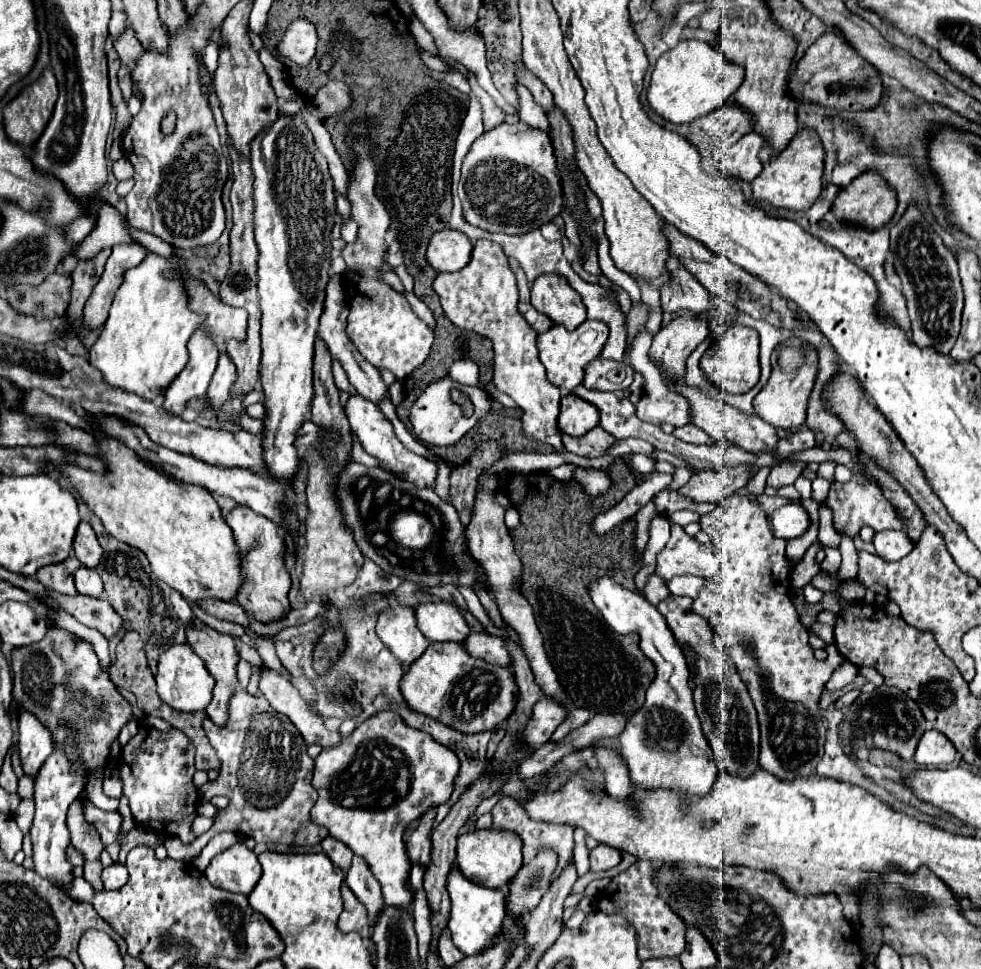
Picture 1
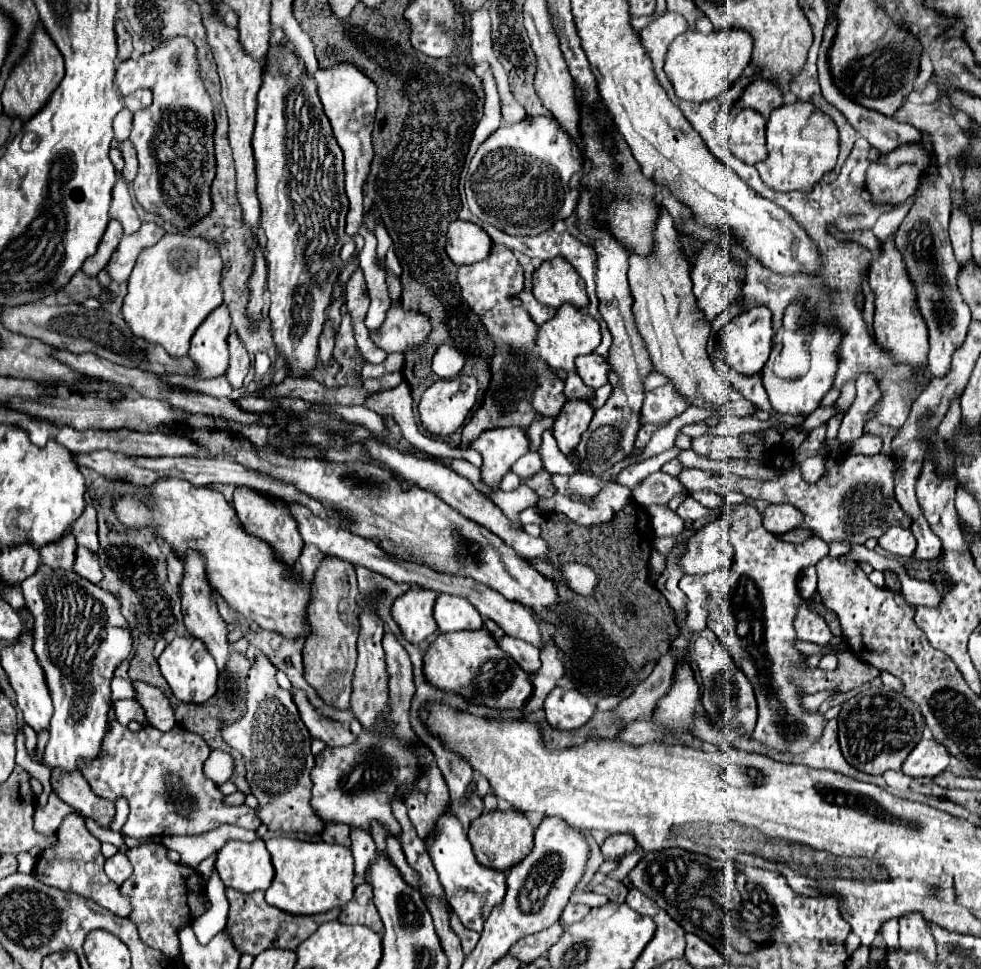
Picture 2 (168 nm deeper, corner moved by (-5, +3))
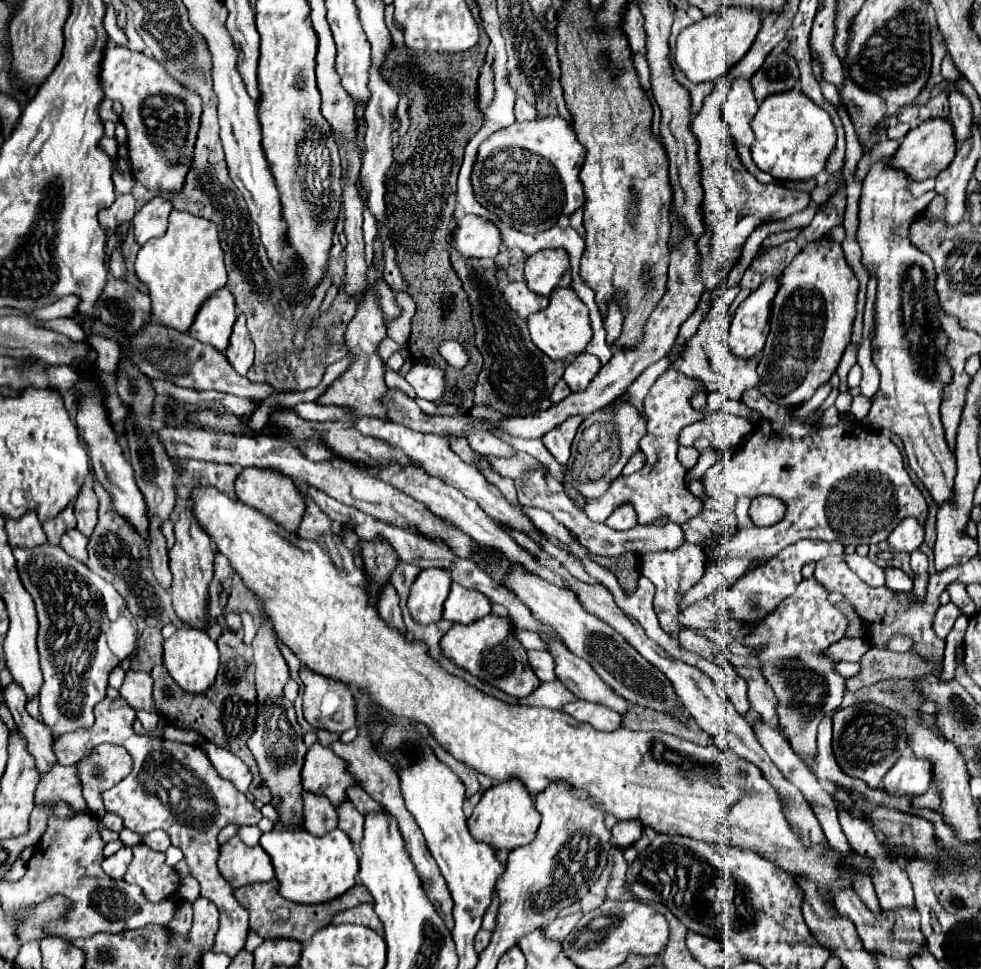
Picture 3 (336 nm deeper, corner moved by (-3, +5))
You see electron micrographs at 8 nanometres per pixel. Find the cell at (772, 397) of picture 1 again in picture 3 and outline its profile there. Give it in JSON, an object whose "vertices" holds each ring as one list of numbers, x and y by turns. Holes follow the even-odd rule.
{"vertices":[[823,238,805,246,803,252,793,258,793,262,785,268,781,276,781,286,771,308,771,332,767,336,767,344,765,350,761,352,761,360,757,366,761,378,759,390,763,392,763,396,767,396,771,402,779,406,795,408,809,400,819,386,831,380,847,344,851,342,857,290,859,282,849,264,845,262,841,244]]}

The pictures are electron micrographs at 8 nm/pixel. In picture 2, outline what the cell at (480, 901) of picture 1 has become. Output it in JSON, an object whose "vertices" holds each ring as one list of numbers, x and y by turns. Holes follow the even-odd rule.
{"vertices":[[451,806,443,810,441,818,437,818,433,830,429,832,429,836,425,840,427,840,427,848,429,848,431,860,435,864,435,870,439,874,445,894,449,898,449,906,455,910,455,914,459,916,459,920,463,922,465,928,481,932,483,922,491,914,493,906,497,906,505,896,505,888,507,888,505,872,487,868,477,862,471,842,469,842,467,834,463,832,463,826,461,826,459,818,453,814]]}

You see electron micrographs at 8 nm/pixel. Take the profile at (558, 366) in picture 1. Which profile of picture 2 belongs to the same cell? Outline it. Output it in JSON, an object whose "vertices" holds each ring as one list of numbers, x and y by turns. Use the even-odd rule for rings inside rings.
{"vertices":[[561,304,557,308,557,314,539,326,537,330,537,354,543,362,547,362,551,368,561,368,567,372,575,372,573,360,579,354,591,354,601,342,601,332,597,320,593,320,587,312,587,308,575,308,571,304]]}

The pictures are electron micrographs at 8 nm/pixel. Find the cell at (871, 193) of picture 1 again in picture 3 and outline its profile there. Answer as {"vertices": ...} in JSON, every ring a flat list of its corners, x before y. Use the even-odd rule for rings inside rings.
{"vertices":[[927,120,917,128,911,128,907,132,907,136,903,138,901,146,897,148,897,152,891,156,889,166,895,170,901,170,907,174,909,180,927,180,927,178,935,178,941,170,945,170,949,166,949,162,955,156,955,138,953,138,953,130,949,120]]}

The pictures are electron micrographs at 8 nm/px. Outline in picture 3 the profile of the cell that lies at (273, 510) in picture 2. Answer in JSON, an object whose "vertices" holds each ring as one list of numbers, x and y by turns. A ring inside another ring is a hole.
{"vertices":[[243,468,243,472,235,480,235,494,243,504,263,512,275,524,281,524,281,528,285,528,287,532,297,532,303,520,305,498,297,492,293,480,283,474,271,470,259,470,259,468]]}

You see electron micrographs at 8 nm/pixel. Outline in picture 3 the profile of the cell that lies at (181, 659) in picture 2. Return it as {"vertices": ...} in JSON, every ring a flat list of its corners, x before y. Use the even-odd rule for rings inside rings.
{"vertices":[[183,626,169,640,165,640,163,648,165,648,165,654,163,654,165,668,167,668,169,676,185,692,197,694,197,692,205,692,207,688,211,688,215,674,217,674,217,668,219,668,219,652,217,652,215,642,207,636,207,632]]}

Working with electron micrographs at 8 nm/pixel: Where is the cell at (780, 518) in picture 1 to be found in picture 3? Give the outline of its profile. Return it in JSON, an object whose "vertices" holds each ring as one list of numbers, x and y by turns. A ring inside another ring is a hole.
{"vertices":[[771,496,753,498,751,508,749,508,749,516,751,516,753,524,759,528,777,524,781,520,783,512,785,512,785,504,779,502,777,498,771,498]]}

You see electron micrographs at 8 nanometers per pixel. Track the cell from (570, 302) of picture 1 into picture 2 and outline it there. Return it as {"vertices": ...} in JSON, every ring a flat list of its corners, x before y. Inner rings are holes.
{"vertices":[[565,258,545,260,533,272,533,296,537,302,557,308,563,302,571,302,577,308,587,306,585,282]]}

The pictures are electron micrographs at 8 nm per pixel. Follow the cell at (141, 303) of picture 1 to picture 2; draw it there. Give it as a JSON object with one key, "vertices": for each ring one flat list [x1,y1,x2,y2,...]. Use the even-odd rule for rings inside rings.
{"vertices":[[167,232,155,246,145,248,129,278,129,294,123,300,123,318,133,334,161,344,173,356,185,356,199,324,211,310,223,304,223,260,211,240]]}

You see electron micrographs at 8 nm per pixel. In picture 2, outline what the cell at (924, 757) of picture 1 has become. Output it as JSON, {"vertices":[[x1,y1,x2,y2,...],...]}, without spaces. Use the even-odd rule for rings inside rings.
{"vertices":[[921,740,901,766,901,772,911,778,933,778,949,766,949,752,937,740]]}

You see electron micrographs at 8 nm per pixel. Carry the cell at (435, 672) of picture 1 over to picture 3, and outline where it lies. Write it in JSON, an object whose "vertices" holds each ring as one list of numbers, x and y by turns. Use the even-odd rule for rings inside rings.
{"vertices":[[485,616,473,624,455,624,443,638,441,638,443,654,455,662,455,666,467,670,471,676,503,690,509,696,525,698,529,696,541,682,533,674,531,666,527,664,525,648,513,638,509,618,499,616]]}

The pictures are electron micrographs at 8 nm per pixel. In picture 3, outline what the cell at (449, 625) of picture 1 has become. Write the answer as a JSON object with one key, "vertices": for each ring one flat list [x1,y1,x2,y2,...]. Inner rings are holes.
{"vertices":[[451,584,451,592,443,606,443,618,453,624,471,624,491,612,489,600,477,592,463,588,459,584]]}

